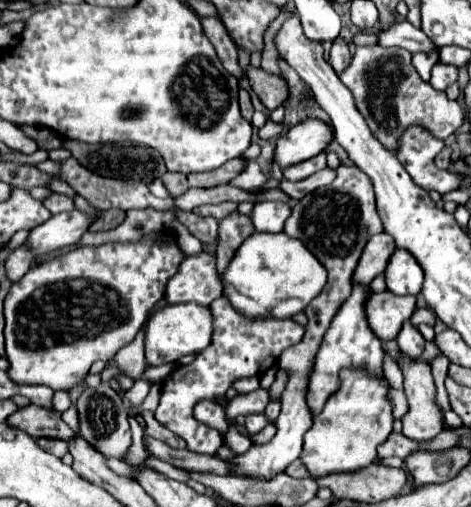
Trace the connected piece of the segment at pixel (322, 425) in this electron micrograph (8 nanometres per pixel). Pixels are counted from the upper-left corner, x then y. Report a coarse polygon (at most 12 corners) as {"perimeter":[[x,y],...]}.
{"perimeter":[[341,372],[305,434],[313,480],[361,470],[393,430],[387,380]]}

